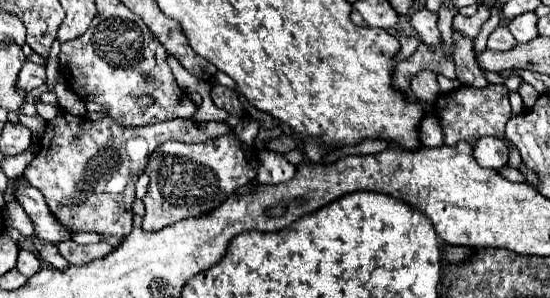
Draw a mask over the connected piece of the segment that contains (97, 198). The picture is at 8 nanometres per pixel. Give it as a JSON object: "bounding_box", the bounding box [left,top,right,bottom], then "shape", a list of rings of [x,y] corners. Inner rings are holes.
{"bounding_box":[23,111,229,245],"shape":[[[61,111],[55,119],[47,121],[41,149],[23,171],[23,177],[45,195],[53,215],[69,229],[105,233],[111,245],[119,245],[121,237],[133,229],[131,205],[135,201],[135,181],[143,173],[151,153],[169,139],[203,143],[229,131],[225,123],[197,123],[191,119],[125,127],[109,115],[91,121]]]}

